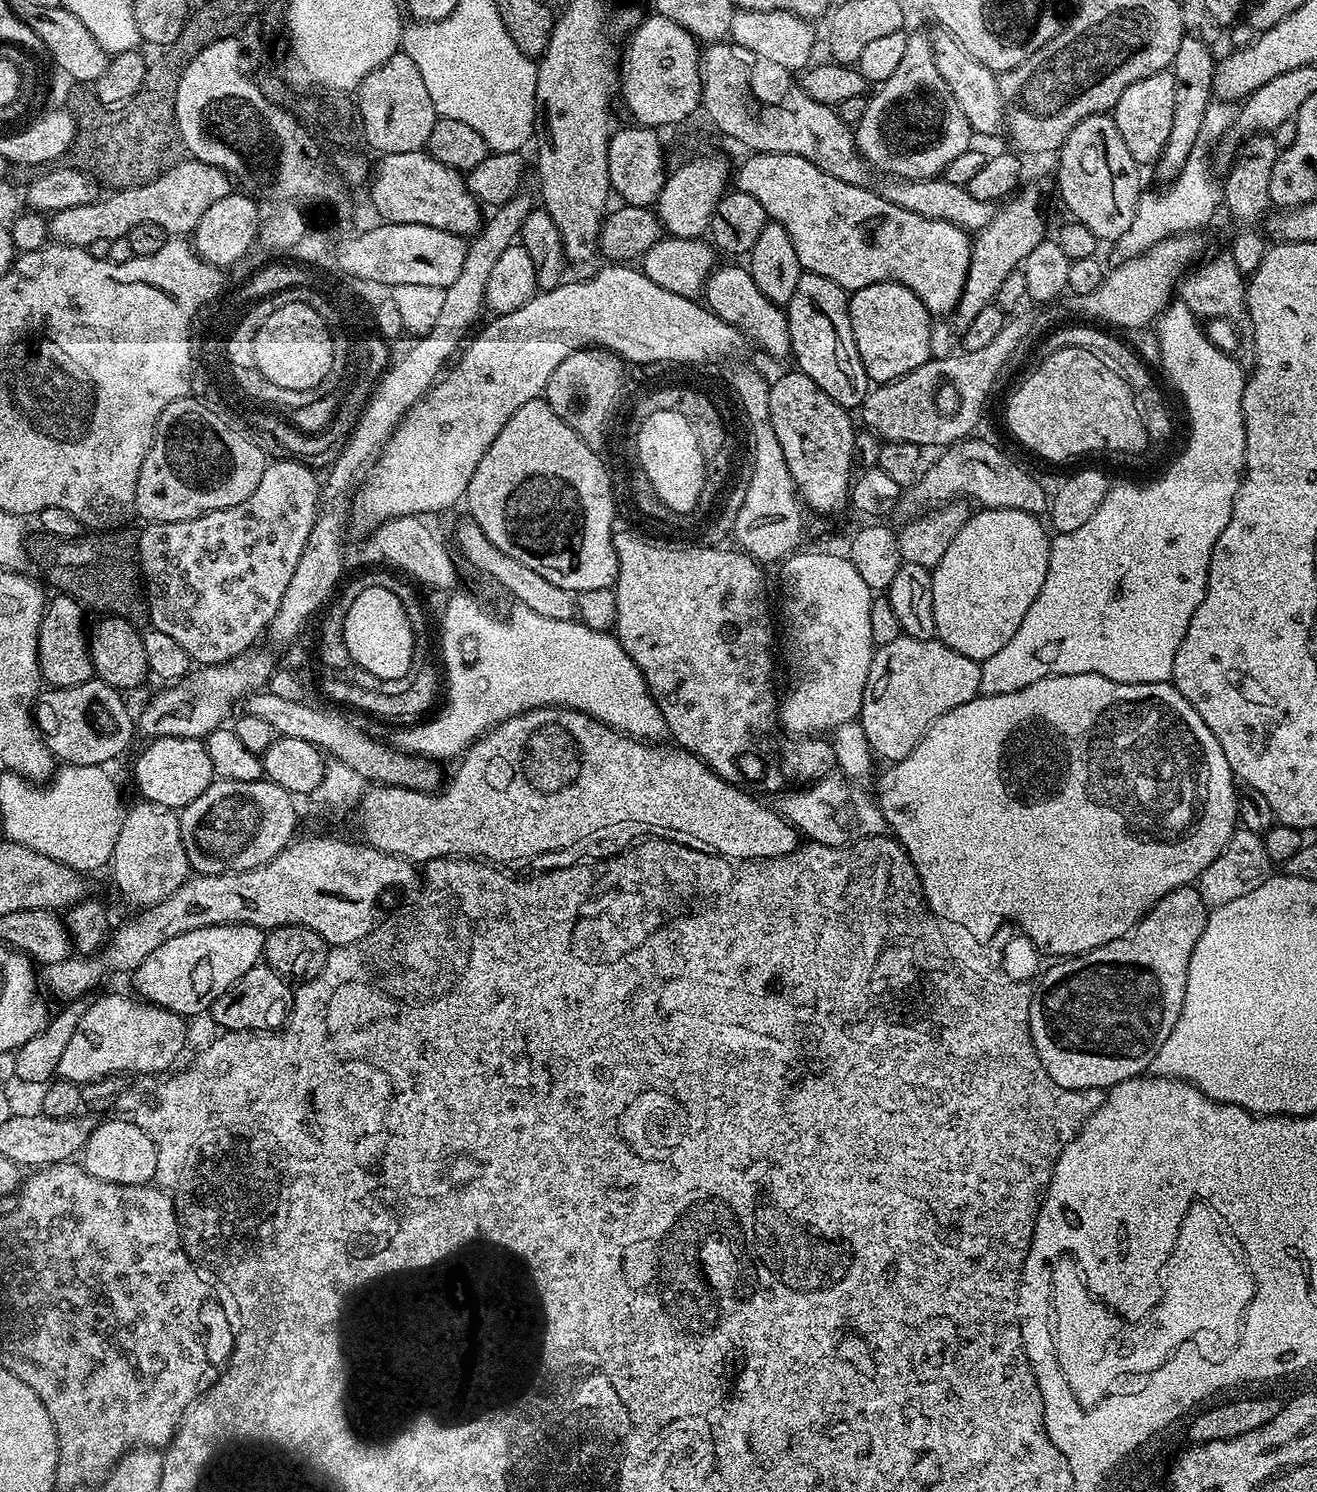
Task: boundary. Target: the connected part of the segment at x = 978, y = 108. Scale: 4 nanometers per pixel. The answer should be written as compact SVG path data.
M937 27L936 33L931 33L932 49L936 55L938 74L950 86L950 94L954 94L954 102L962 106L962 114L966 114L966 122L970 125L973 133L984 136L992 136L996 131L1005 127L1004 122L1004 100L1000 97L1000 82L997 73L990 71L962 42L954 38L945 28Z

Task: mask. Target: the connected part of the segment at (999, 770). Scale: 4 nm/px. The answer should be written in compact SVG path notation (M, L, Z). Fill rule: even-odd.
M1091 672L1090 674L1047 676L1038 682L1030 682L1030 686L1026 686L1022 690L1014 690L1014 694L994 694L993 696L981 694L975 696L970 702L966 702L962 706L954 706L954 710L942 714L942 718L938 718L928 727L926 734L918 742L918 746L914 750L910 750L910 754L906 758L895 761L891 766L885 768L888 769L881 774L880 781L877 782L876 788L874 787L876 802L880 805L882 814L886 818L888 832L903 846L905 854L910 858L910 862L918 874L920 885L924 891L924 901L927 902L930 911L940 920L960 920L960 924L964 924L964 927L976 932L976 936L989 936L989 933L994 933L1008 921L1021 923L1026 936L1037 941L1043 949L1050 950L1057 958L1081 956L1083 952L1089 952L1098 946L1106 946L1106 942L1114 942L1114 938L1125 936L1166 894L1179 888L1195 885L1200 879L1202 870L1206 870L1206 866L1210 866L1210 862L1214 862L1214 858L1218 858L1218 854L1222 854L1226 842L1230 842L1232 833L1238 827L1238 784L1230 770L1230 762L1226 762L1226 754L1222 754L1222 746L1218 746L1218 738L1214 738L1214 734L1210 734L1210 726L1206 726L1206 722L1202 722L1202 718L1198 718L1198 710L1194 710L1194 706L1190 706L1190 702L1186 702L1186 698L1182 698L1176 685L1171 682L1119 684L1110 678L1102 678Z

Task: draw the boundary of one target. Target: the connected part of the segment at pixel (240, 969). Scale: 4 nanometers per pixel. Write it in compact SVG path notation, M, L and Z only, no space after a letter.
M219 924L202 926L202 930L186 930L186 934L178 934L162 942L158 950L146 954L134 973L135 995L141 1001L157 1004L185 1018L207 1013L213 1002L226 994L246 970L261 963L265 935L265 929L249 924Z

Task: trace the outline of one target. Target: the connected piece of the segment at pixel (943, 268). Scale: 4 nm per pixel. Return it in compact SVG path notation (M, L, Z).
M748 154L740 169L735 169L734 188L758 198L769 221L781 224L790 234L803 271L822 274L849 294L862 286L894 282L914 290L933 317L955 312L972 254L973 237L965 229L902 210L871 187L842 182L798 154Z

